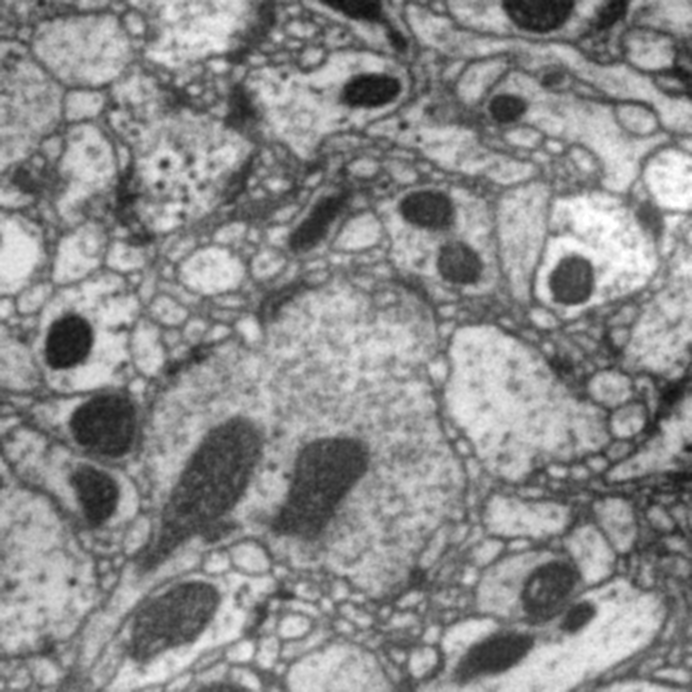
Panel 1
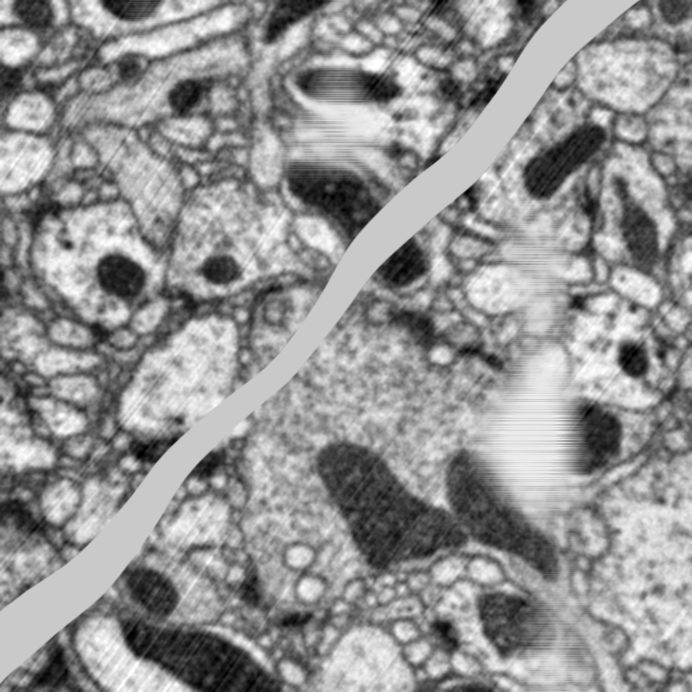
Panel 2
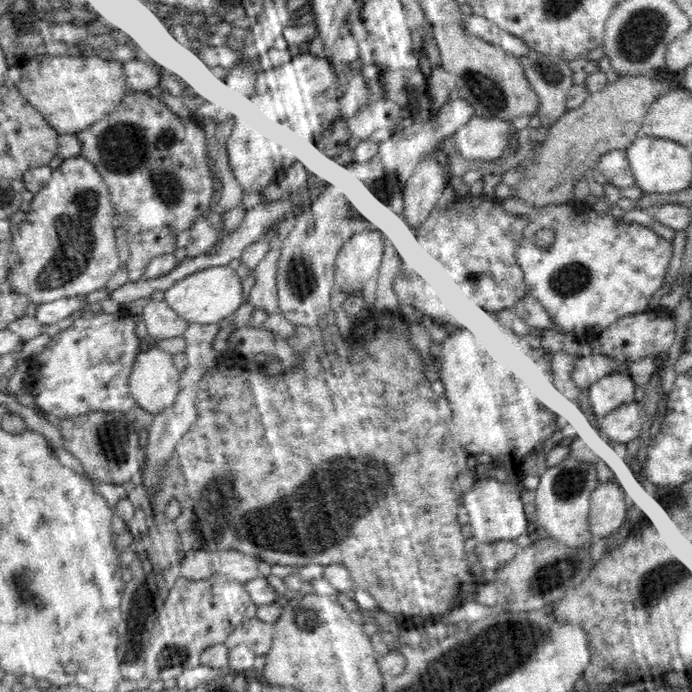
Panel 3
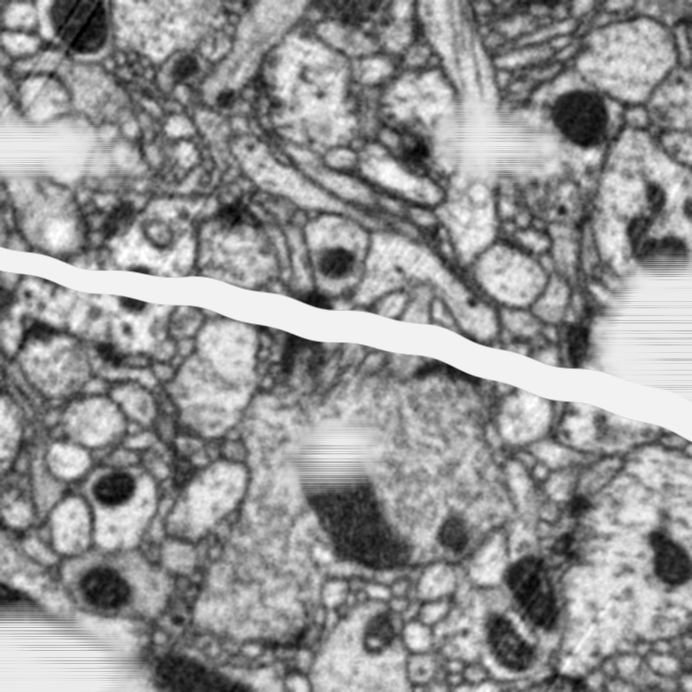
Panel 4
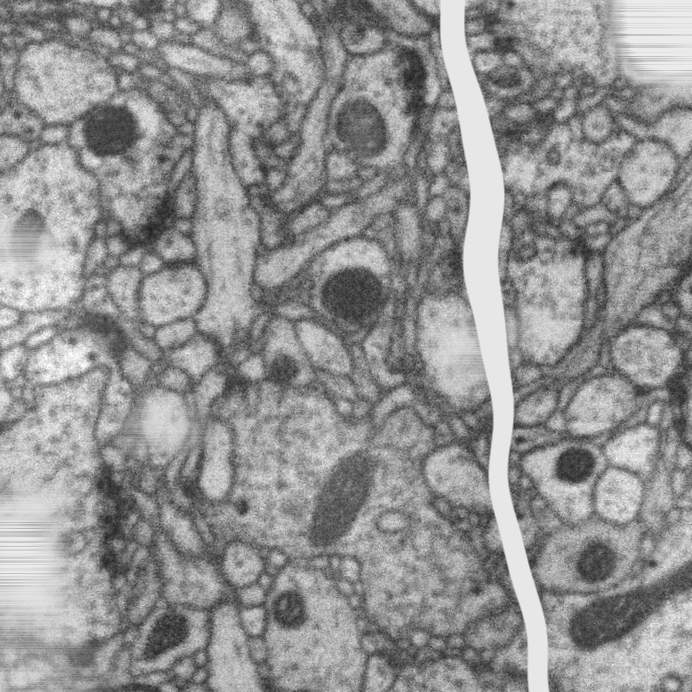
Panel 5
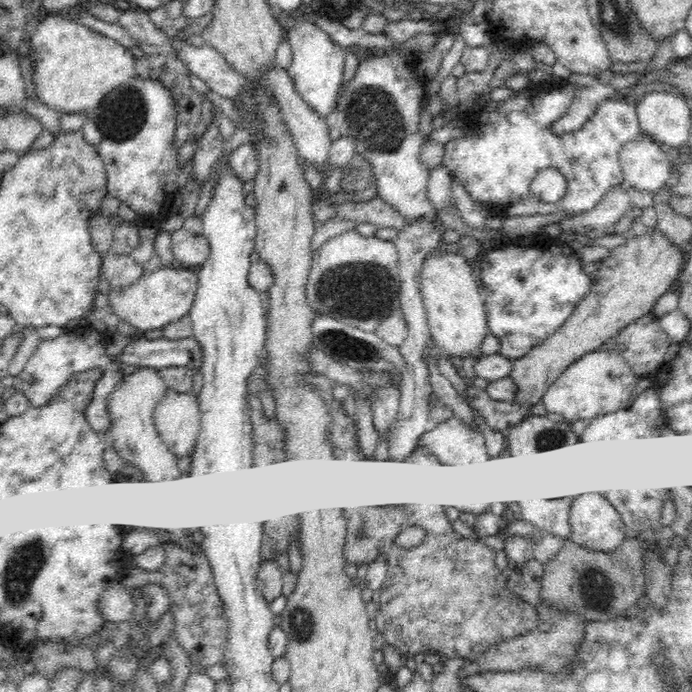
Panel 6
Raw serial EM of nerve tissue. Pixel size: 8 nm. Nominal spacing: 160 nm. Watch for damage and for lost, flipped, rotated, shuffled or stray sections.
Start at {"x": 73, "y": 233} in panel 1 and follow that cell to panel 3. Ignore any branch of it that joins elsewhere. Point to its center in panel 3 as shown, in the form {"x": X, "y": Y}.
{"x": 49, "y": 314}

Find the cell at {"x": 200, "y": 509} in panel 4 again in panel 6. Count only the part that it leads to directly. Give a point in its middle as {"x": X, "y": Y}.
{"x": 454, "y": 442}

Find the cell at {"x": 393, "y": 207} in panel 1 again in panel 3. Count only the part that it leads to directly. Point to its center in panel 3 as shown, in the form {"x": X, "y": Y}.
{"x": 467, "y": 254}

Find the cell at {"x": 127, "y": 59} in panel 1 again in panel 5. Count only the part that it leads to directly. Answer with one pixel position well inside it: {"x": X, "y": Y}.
{"x": 61, "y": 83}

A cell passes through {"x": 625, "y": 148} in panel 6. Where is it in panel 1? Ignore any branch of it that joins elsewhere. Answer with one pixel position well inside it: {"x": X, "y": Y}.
{"x": 677, "y": 182}

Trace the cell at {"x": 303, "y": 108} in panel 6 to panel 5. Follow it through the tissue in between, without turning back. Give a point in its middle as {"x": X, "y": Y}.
{"x": 186, "y": 57}

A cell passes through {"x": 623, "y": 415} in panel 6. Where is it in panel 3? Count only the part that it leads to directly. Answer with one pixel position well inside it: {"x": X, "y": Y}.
{"x": 624, "y": 424}

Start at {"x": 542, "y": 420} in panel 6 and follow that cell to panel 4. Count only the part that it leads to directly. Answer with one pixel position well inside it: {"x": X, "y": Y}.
{"x": 124, "y": 501}

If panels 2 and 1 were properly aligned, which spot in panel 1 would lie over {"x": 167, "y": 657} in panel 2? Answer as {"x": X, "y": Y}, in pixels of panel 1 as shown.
{"x": 540, "y": 642}

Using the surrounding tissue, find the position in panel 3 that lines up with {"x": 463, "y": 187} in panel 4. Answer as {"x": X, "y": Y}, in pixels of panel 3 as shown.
{"x": 241, "y": 208}

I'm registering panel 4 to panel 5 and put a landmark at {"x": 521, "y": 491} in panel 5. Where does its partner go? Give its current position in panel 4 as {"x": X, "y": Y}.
{"x": 177, "y": 507}

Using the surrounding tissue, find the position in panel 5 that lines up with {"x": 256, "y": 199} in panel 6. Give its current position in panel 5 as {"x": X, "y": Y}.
{"x": 250, "y": 205}

